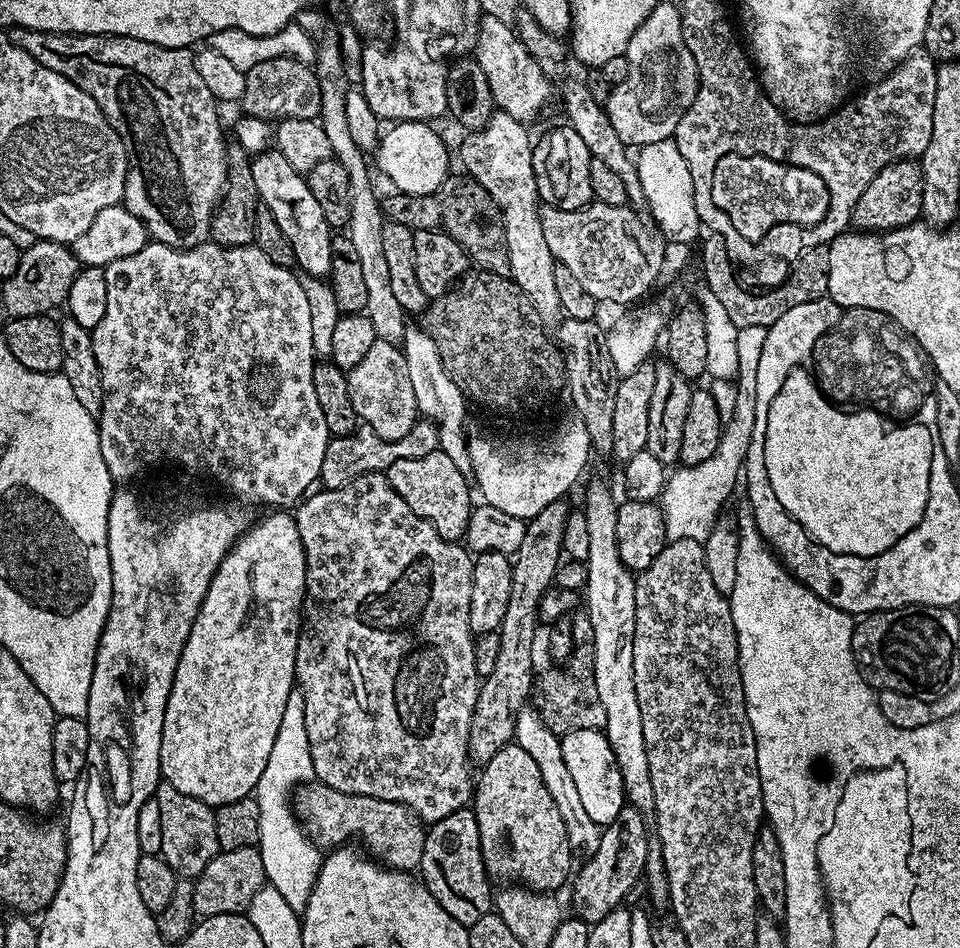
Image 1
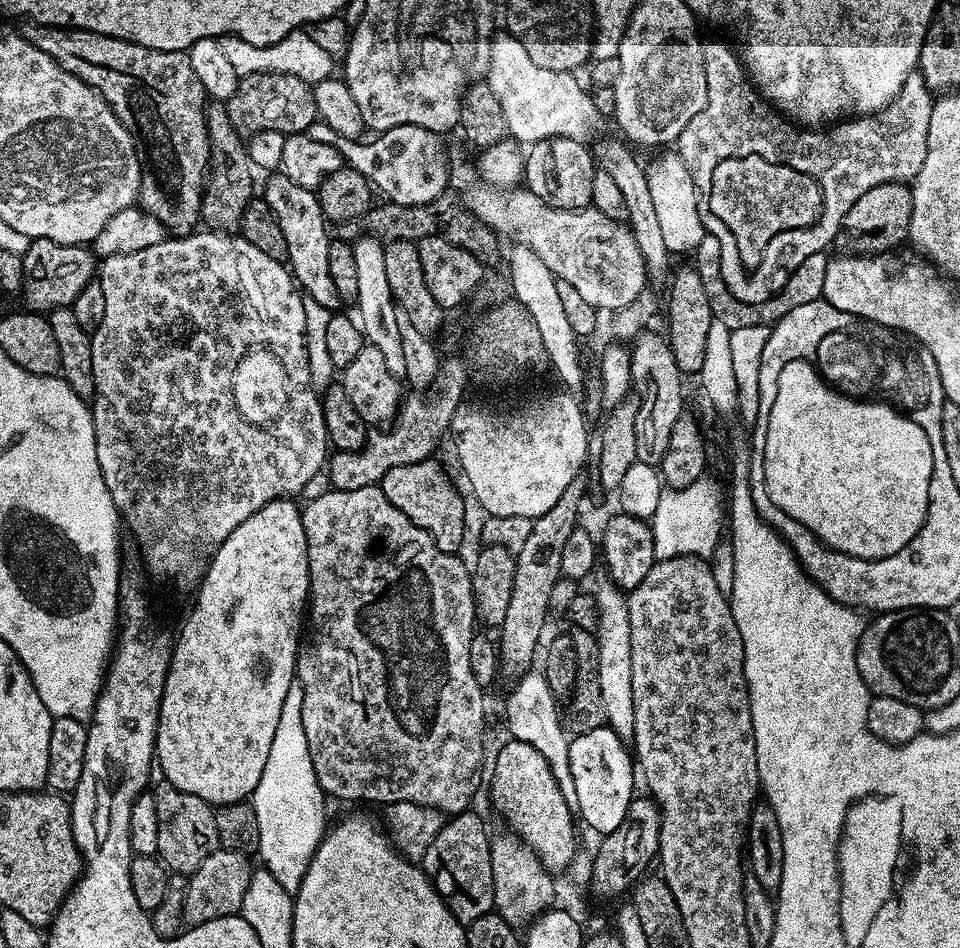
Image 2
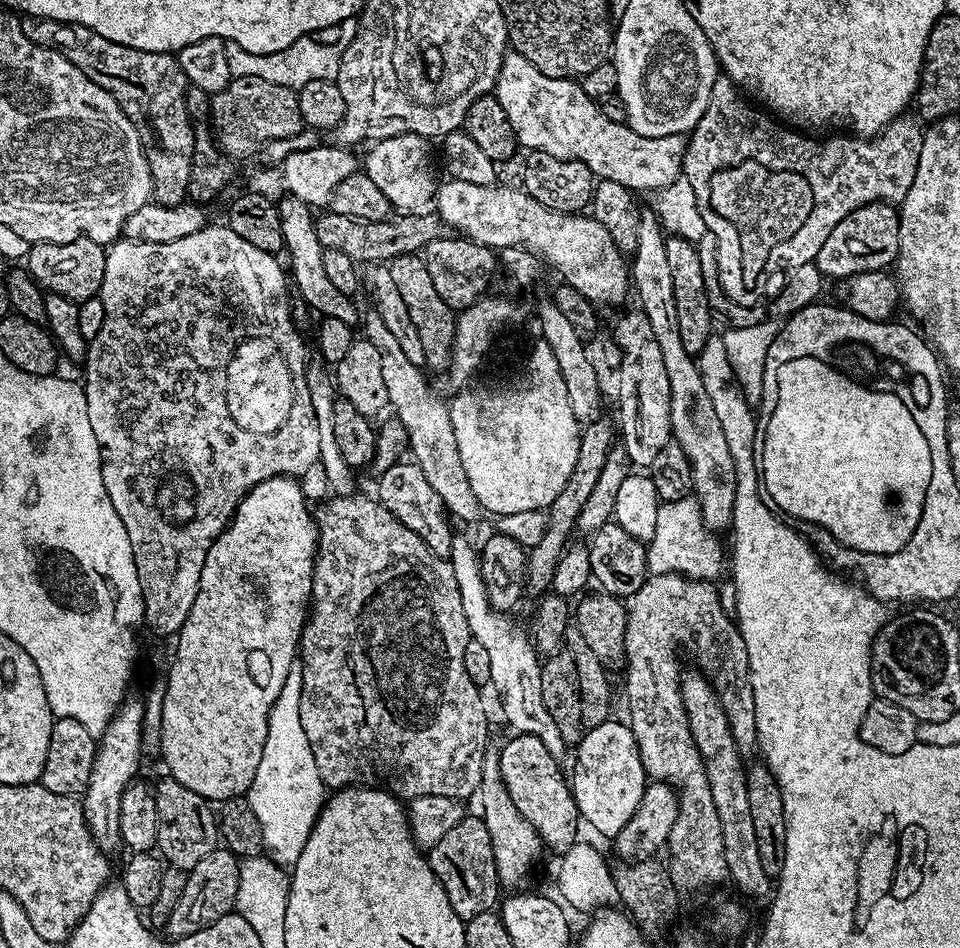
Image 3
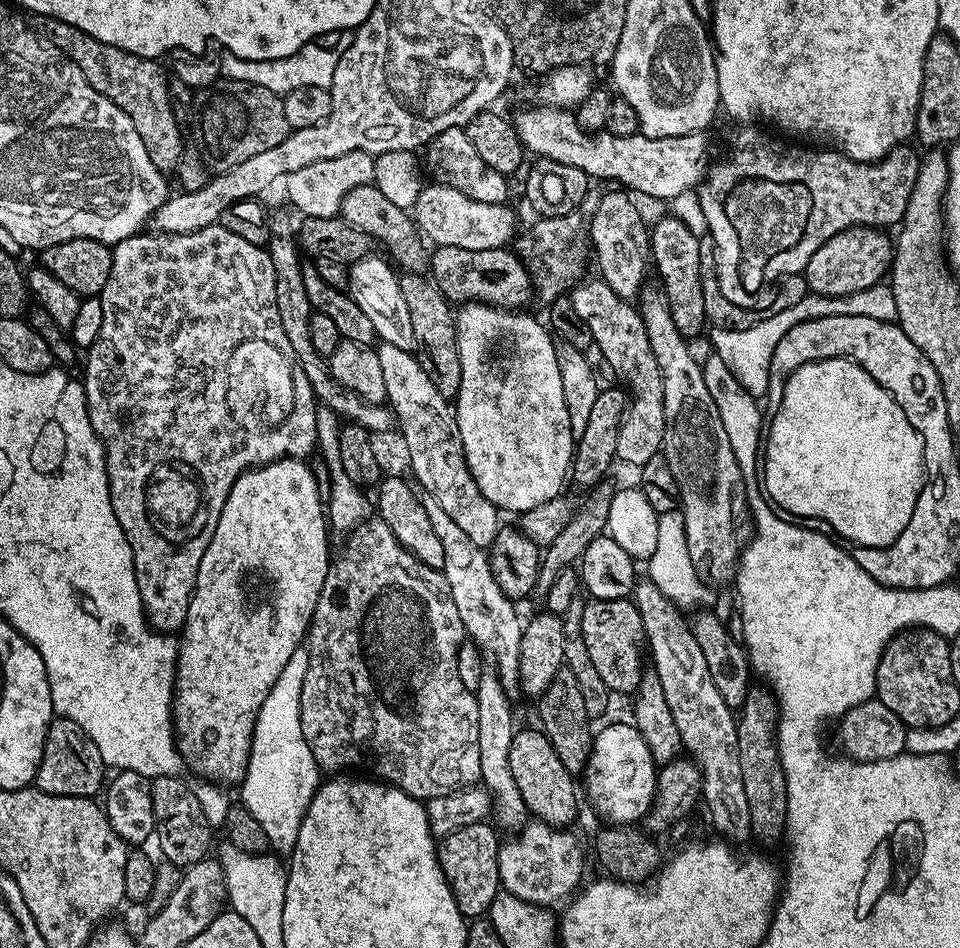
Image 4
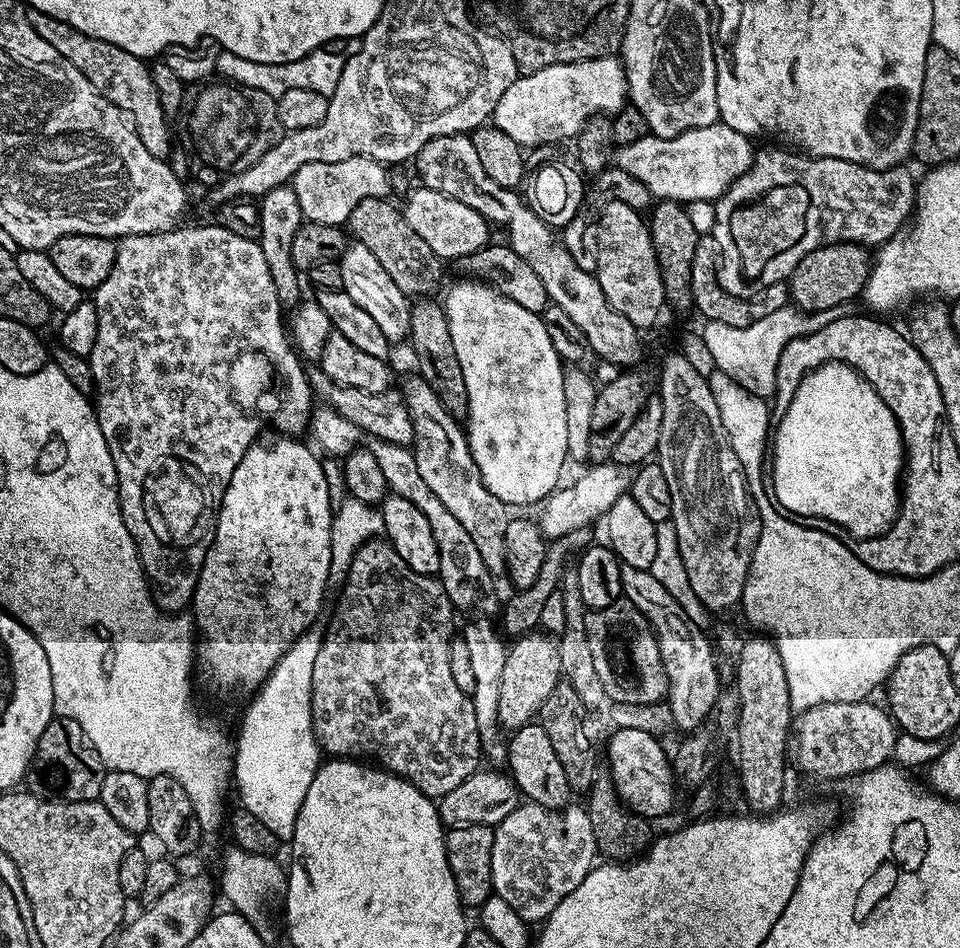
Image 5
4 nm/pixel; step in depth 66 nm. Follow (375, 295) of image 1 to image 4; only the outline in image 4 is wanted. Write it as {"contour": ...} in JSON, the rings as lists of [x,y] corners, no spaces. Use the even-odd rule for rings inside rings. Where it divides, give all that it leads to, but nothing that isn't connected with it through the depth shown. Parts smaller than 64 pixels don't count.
{"contour":[[[381,343],[376,348],[378,362],[382,366],[382,379],[386,382],[387,403],[394,413],[395,423],[400,424],[400,436],[408,451],[408,464],[416,475],[415,483],[427,495],[434,497],[438,506],[454,518],[454,522],[469,537],[474,546],[492,547],[494,538],[502,526],[501,513],[478,490],[478,482],[470,474],[466,454],[462,446],[462,434],[458,434],[458,422],[449,397],[438,394],[434,382],[416,360],[412,352],[398,350],[398,346]]]}

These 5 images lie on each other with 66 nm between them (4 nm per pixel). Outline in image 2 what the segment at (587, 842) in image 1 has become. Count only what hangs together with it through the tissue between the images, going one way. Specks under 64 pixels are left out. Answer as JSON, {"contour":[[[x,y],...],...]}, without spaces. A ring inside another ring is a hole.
{"contour":[[[543,671],[528,672],[512,688],[508,696],[508,705],[504,708],[504,716],[508,719],[507,735],[518,742],[526,742],[546,758],[546,766],[550,766],[550,774],[554,774],[554,782],[558,782],[558,790],[562,790],[562,798],[569,806],[579,805],[580,799],[574,790],[574,774],[570,774],[570,750],[568,749],[569,733],[562,723],[562,714],[556,710],[557,697],[552,695]]]}

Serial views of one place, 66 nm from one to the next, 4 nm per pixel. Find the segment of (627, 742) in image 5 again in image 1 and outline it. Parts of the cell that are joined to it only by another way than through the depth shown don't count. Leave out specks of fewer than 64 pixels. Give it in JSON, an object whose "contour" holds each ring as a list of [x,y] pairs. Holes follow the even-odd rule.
{"contour":[[[574,730],[560,736],[562,758],[566,758],[566,770],[574,777],[574,786],[578,786],[578,795],[582,797],[582,807],[590,814],[590,818],[599,826],[607,826],[618,818],[618,814],[626,807],[624,783],[618,770],[618,762],[614,758],[614,750],[610,750],[610,742],[603,731]]]}

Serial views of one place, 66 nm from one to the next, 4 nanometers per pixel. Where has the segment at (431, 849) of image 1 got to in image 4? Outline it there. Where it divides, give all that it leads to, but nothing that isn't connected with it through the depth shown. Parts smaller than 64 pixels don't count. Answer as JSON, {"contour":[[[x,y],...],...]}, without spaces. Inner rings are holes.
{"contour":[[[488,822],[462,826],[462,830],[454,830],[454,834],[439,841],[438,855],[442,874],[454,894],[454,902],[458,902],[458,910],[465,918],[483,917],[494,902],[496,893],[501,891],[498,858],[502,840],[496,837],[495,831],[497,829]]]}

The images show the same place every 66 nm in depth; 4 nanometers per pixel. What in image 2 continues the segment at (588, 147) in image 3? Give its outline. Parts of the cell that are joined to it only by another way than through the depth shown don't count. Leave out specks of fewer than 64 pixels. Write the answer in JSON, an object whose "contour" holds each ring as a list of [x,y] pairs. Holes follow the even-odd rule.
{"contour":[[[507,32],[492,39],[490,66],[484,82],[490,86],[506,120],[508,133],[522,144],[533,144],[554,136],[587,141],[588,135],[602,124],[598,110],[594,110],[591,95],[576,81],[571,72],[543,69],[531,61],[522,43]]]}

